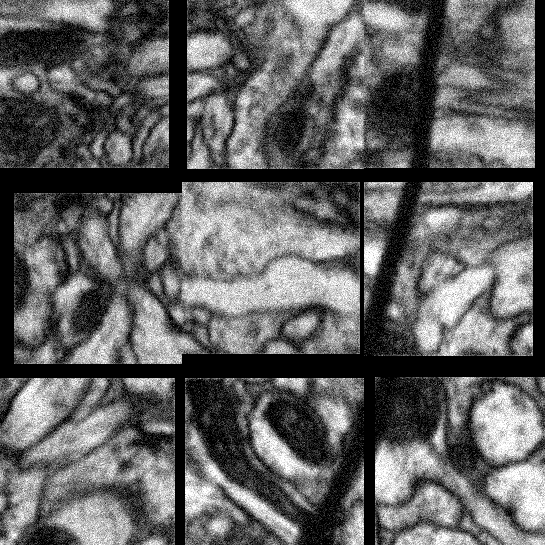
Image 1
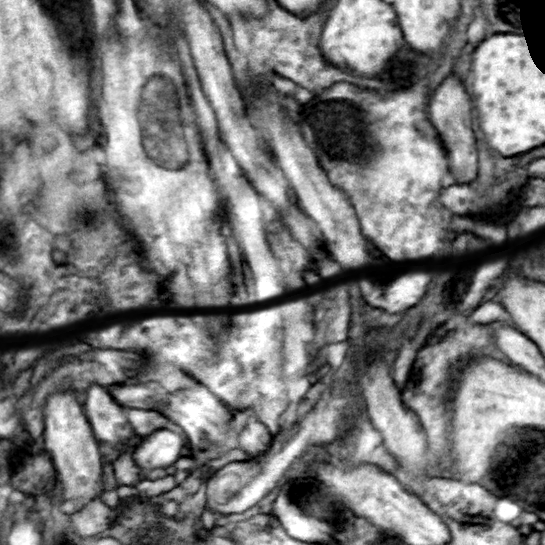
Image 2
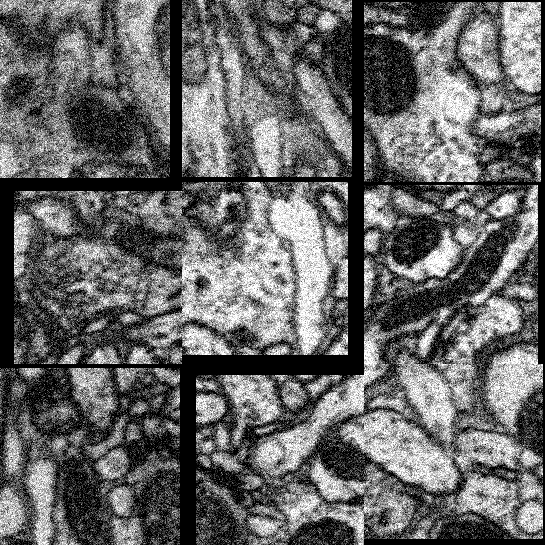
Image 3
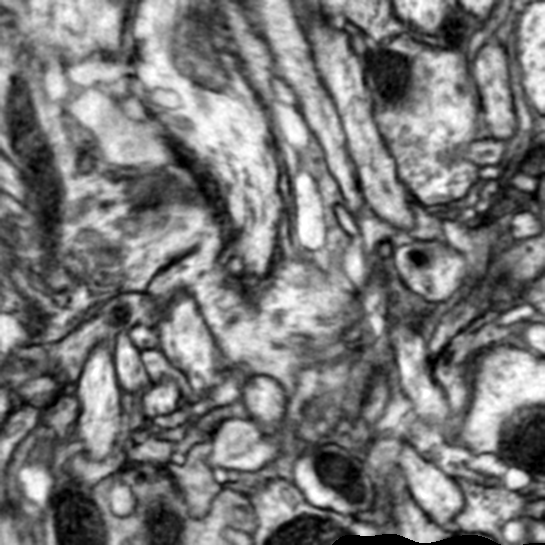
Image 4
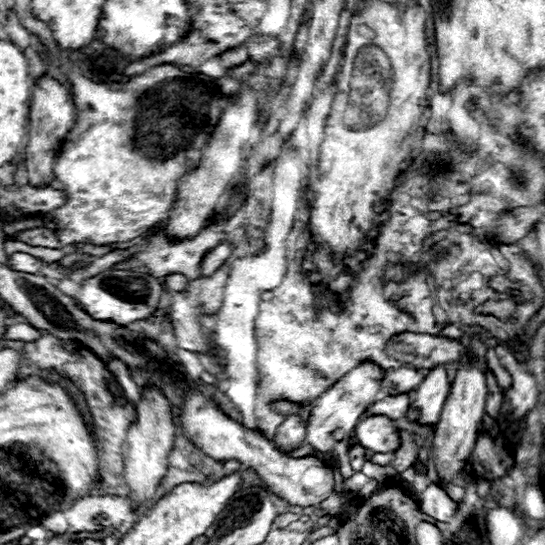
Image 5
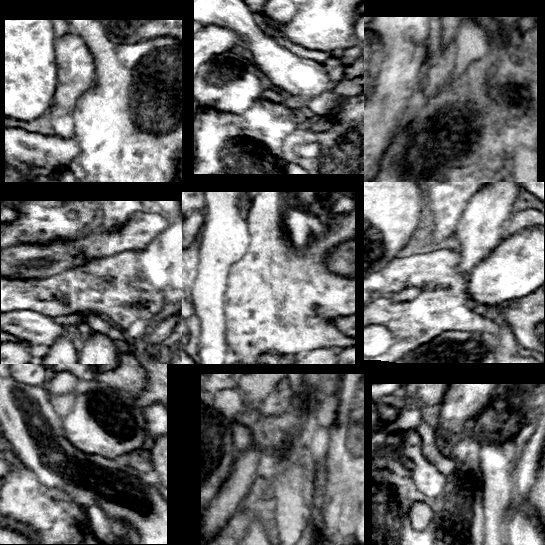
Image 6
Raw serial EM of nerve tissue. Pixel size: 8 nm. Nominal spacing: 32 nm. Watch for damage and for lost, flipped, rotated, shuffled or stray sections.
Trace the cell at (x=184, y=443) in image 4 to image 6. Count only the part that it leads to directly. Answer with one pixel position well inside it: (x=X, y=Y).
(x=323, y=24)

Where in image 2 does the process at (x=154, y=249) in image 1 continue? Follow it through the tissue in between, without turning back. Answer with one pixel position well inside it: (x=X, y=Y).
(x=255, y=439)

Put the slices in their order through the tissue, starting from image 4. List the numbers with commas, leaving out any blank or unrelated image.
4, 2, 5, 3, 6, 1

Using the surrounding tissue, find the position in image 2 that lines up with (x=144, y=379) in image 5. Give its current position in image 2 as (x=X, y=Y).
(x=385, y=368)

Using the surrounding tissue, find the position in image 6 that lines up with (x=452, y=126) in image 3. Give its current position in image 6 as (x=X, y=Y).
(x=102, y=149)

